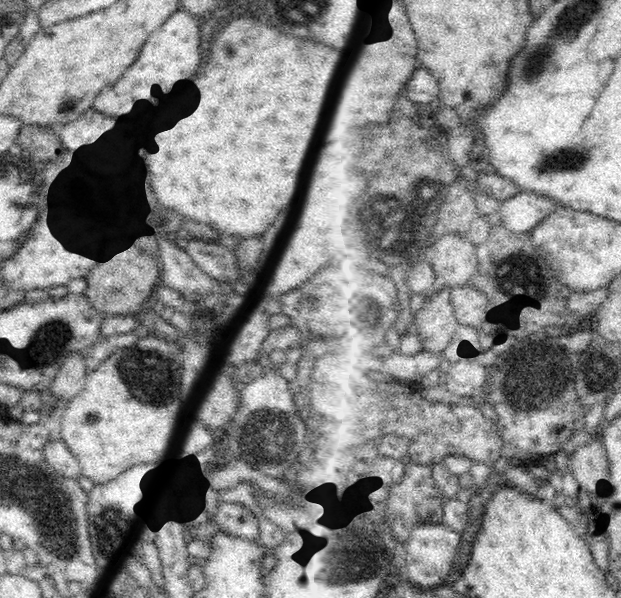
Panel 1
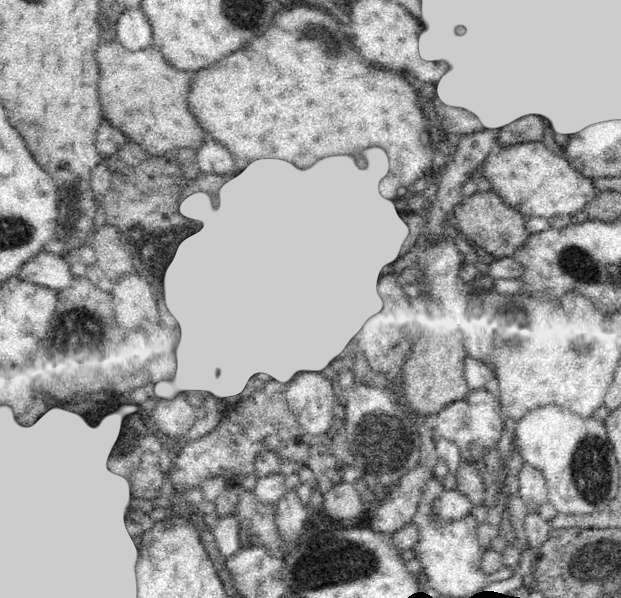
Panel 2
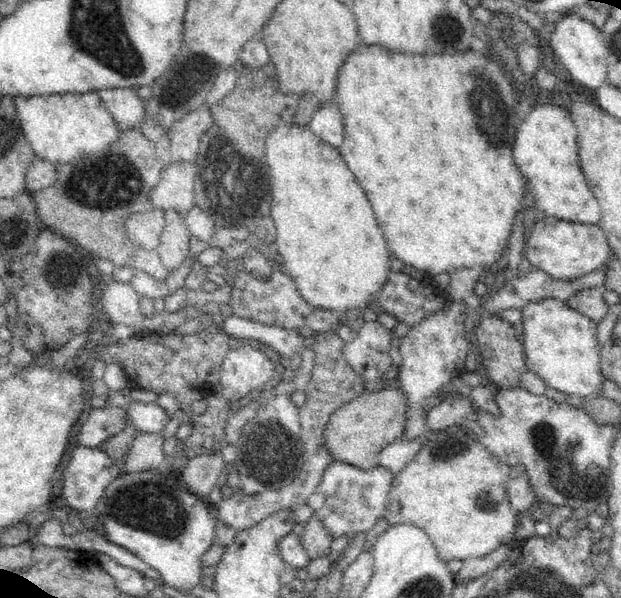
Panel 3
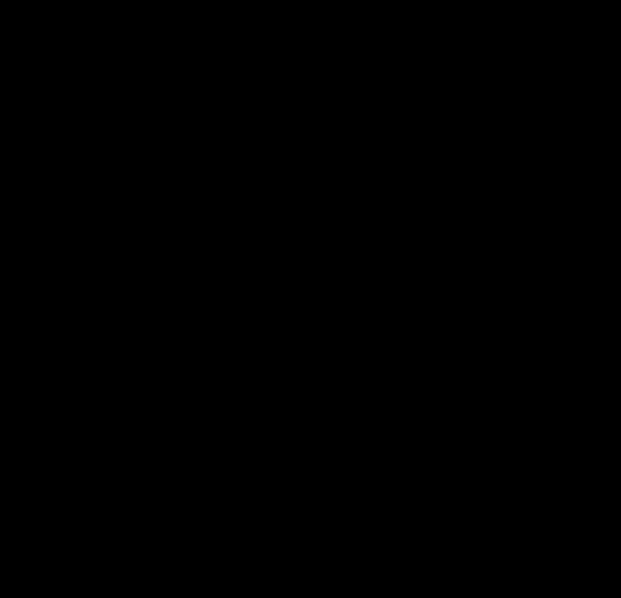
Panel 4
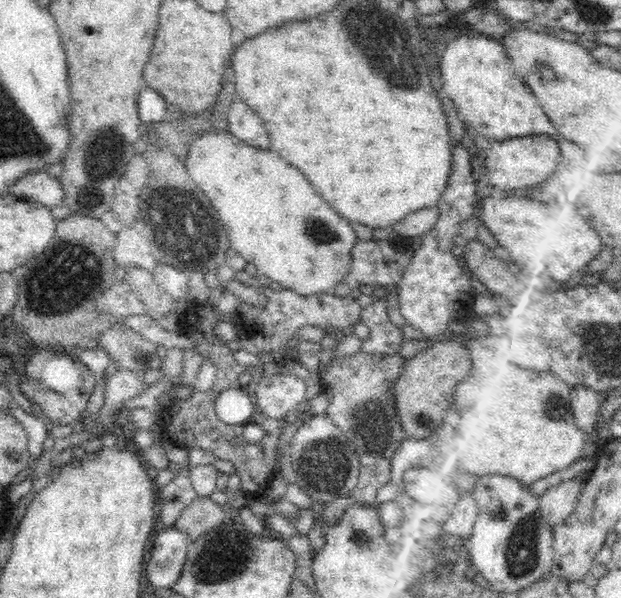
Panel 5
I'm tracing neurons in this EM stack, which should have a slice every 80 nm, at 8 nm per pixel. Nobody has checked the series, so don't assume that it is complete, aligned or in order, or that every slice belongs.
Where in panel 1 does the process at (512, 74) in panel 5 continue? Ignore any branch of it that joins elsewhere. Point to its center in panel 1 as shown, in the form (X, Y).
(169, 55)

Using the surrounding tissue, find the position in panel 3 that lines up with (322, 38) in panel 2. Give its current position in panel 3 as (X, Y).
(489, 106)

